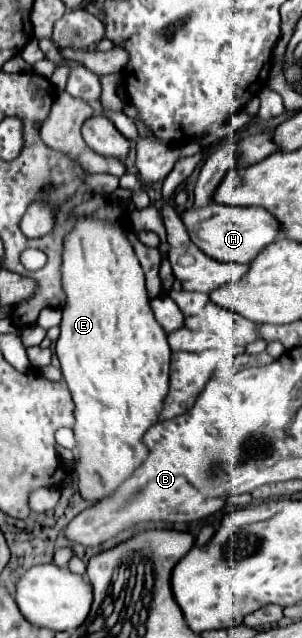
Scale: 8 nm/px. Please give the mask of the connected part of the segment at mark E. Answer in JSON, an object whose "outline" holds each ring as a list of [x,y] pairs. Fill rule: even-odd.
{"outline":[[[80,218],[64,236],[62,248],[62,290],[66,304],[62,308],[60,336],[56,342],[56,356],[62,364],[64,380],[76,404],[74,436],[78,440],[74,474],[80,482],[80,494],[86,500],[98,502],[112,494],[146,458],[142,444],[144,432],[158,422],[160,406],[164,404],[170,378],[170,346],[168,336],[154,320],[150,298],[144,288],[144,272],[128,240],[126,226],[112,224],[100,218]]]}

